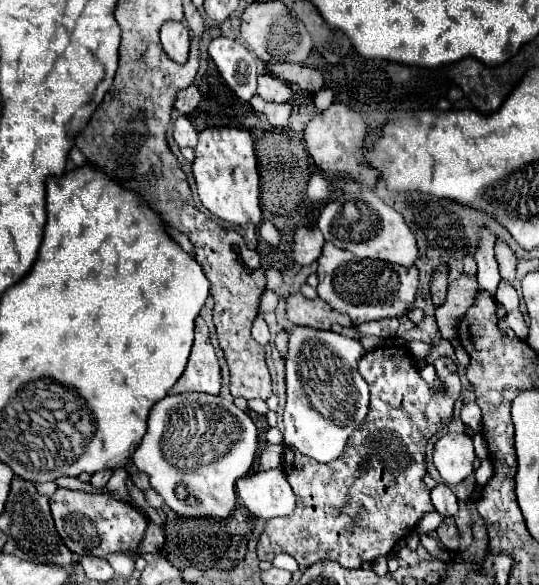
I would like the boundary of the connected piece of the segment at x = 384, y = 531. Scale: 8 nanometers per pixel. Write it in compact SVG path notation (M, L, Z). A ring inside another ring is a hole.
M395 344L369 350L363 356L363 362L359 362L359 372L363 378L367 378L371 404L363 424L355 430L355 434L349 436L345 452L337 460L322 464L303 456L294 447L285 448L283 470L297 496L297 506L289 516L267 520L257 542L259 560L273 560L277 554L285 552L293 556L301 568L307 568L317 560L335 560L345 568L361 568L361 562L373 562L381 556L387 556L387 552L393 550L403 534L409 536L409 532L413 532L419 516L433 510L429 488L423 482L423 476L427 474L425 446L427 440L453 416L453 404L461 392L455 362L451 362L449 358L435 360L435 372L447 390L447 394L443 394L441 398L431 392L427 382L417 380L415 358L409 350L405 350L405 346Z

